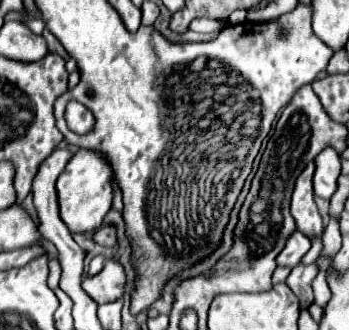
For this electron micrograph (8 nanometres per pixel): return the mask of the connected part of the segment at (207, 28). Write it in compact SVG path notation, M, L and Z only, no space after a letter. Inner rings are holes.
M200 18L200 20L196 20L192 26L190 26L190 30L194 30L194 32L220 32L220 30L224 30L224 28L228 28L230 24L228 22L218 22L218 20L206 20L206 18Z

